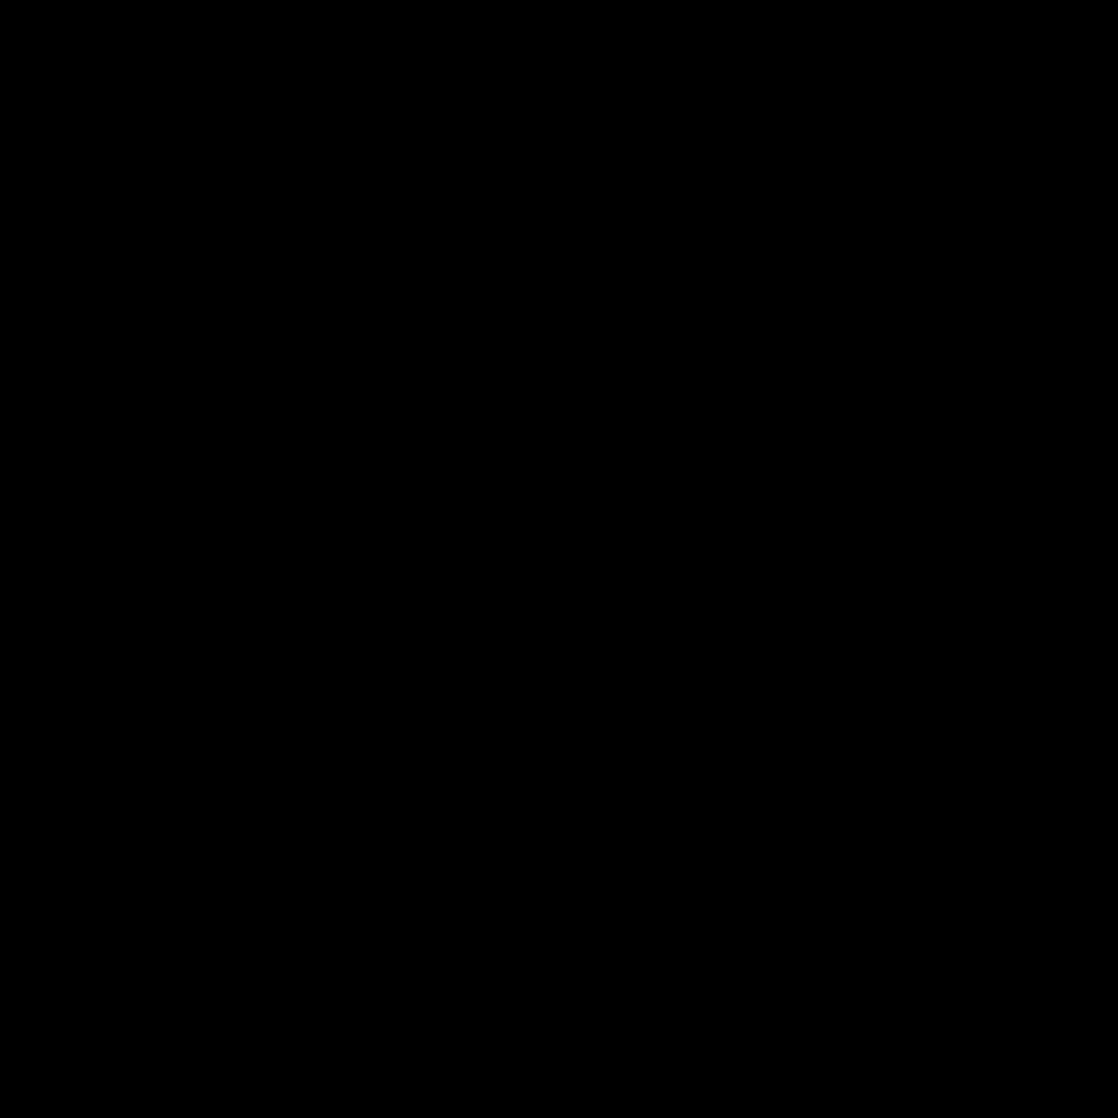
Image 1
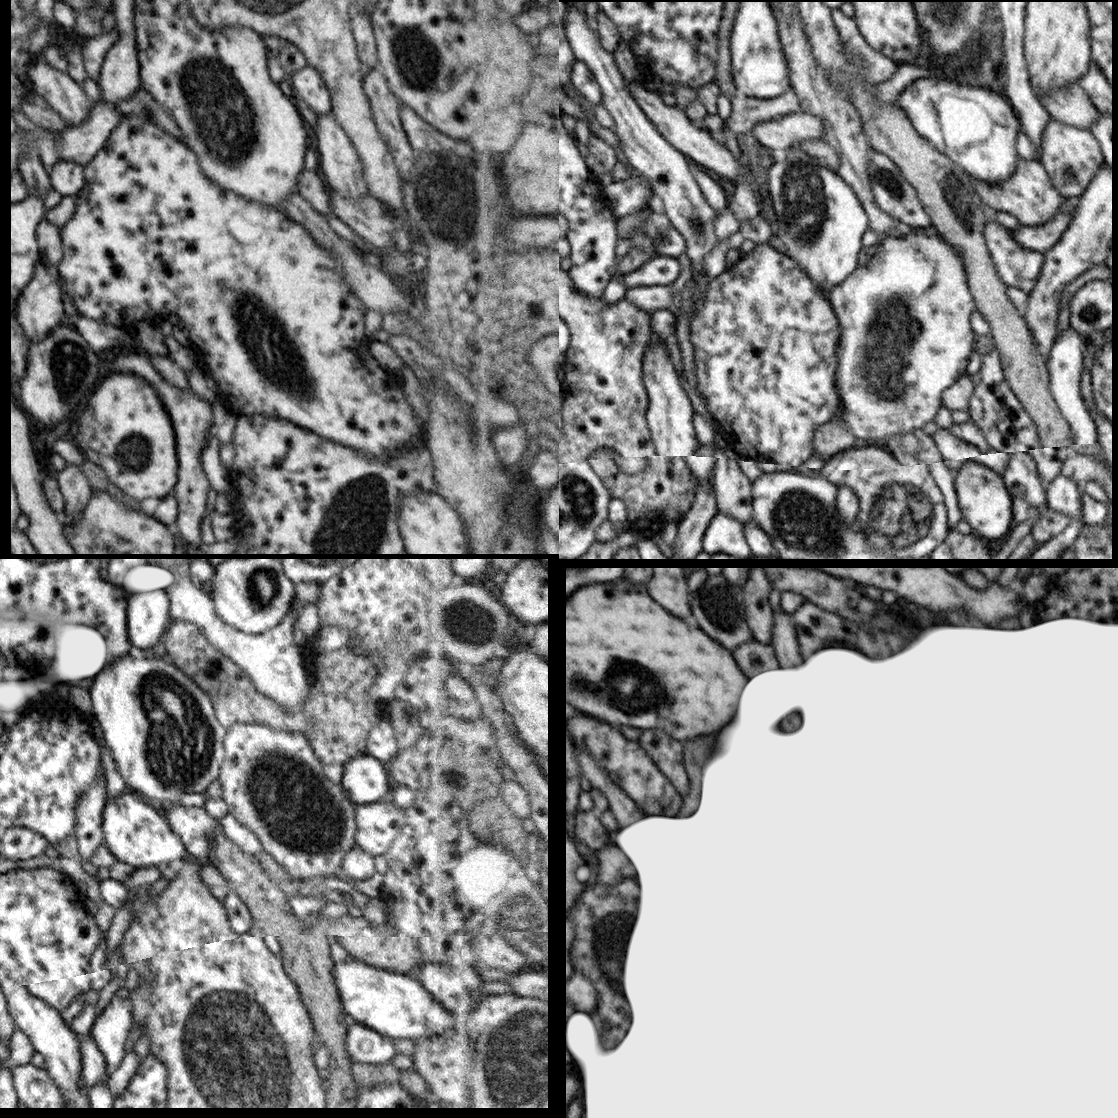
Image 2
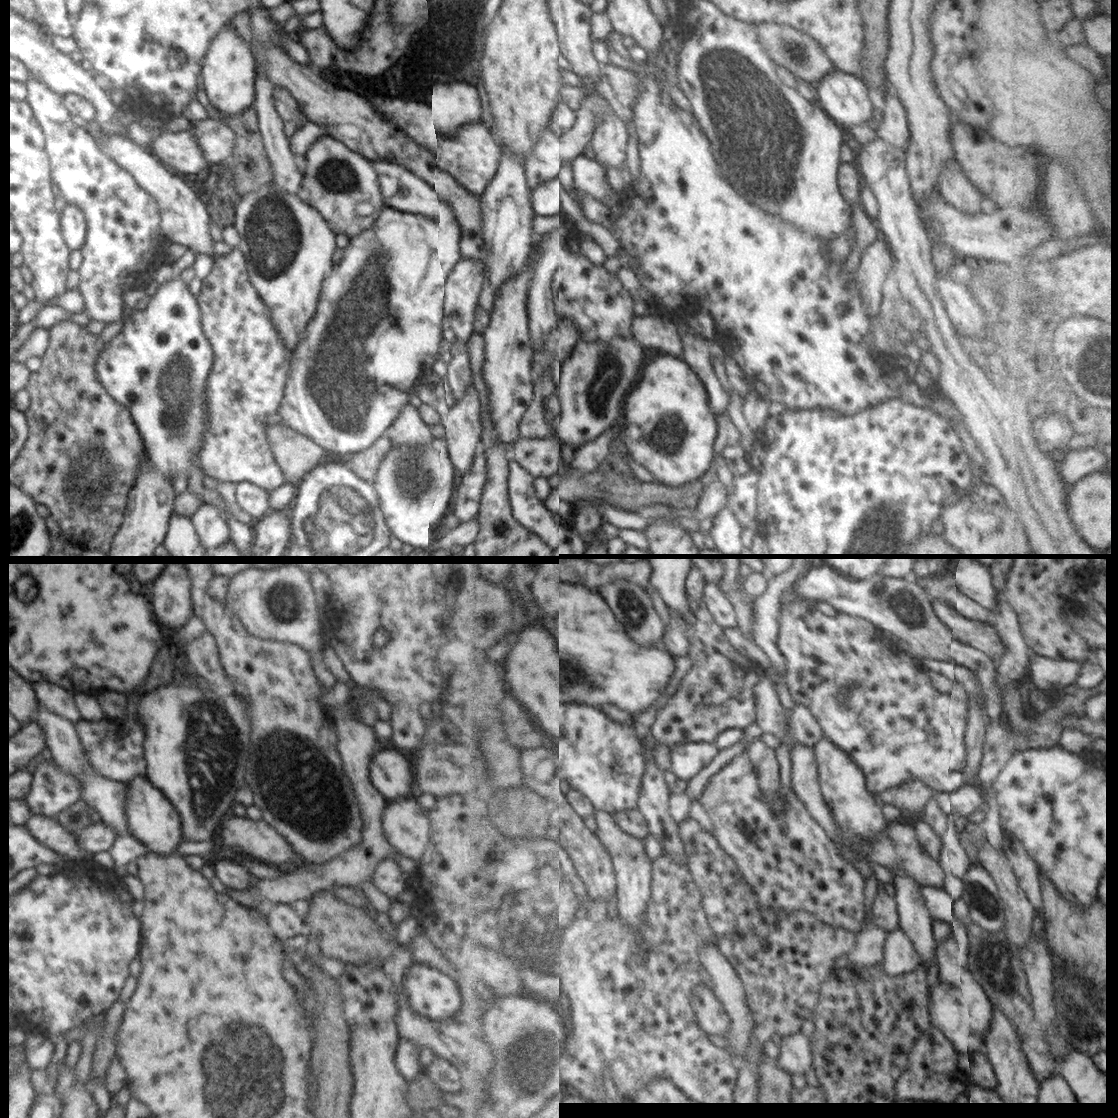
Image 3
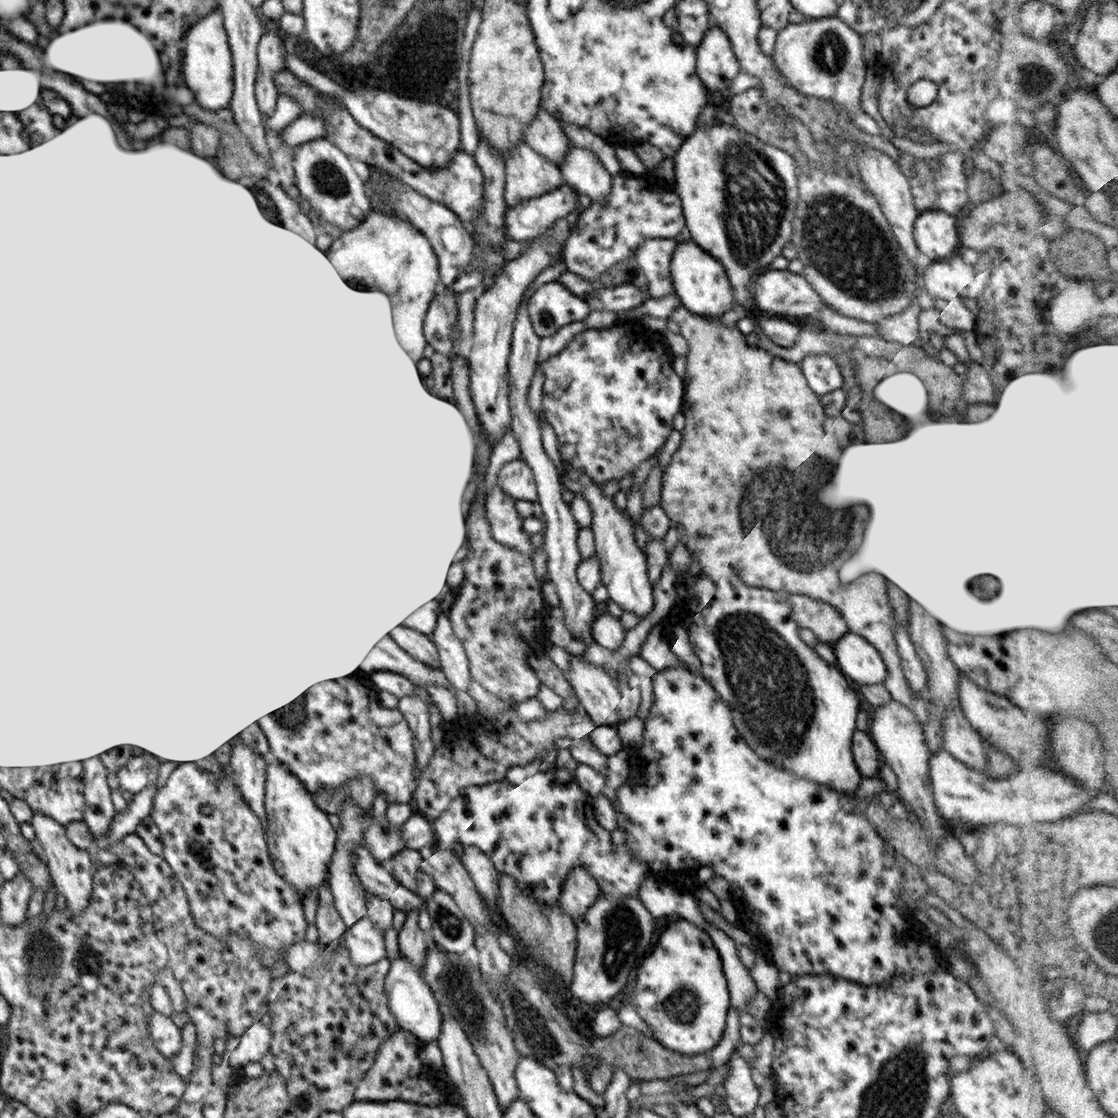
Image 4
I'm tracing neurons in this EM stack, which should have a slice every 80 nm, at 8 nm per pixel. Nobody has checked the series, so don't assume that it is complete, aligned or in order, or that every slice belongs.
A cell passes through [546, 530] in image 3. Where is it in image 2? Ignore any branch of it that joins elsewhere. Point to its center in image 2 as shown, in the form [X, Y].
[1064, 495]

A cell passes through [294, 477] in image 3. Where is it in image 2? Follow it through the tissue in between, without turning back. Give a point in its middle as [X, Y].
[834, 438]

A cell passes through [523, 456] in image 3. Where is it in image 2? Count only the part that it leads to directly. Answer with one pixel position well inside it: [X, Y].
[1081, 469]

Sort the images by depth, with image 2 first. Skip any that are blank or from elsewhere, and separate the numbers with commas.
2, 4, 3

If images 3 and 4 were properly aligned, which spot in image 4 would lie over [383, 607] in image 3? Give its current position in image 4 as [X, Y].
[925, 63]

